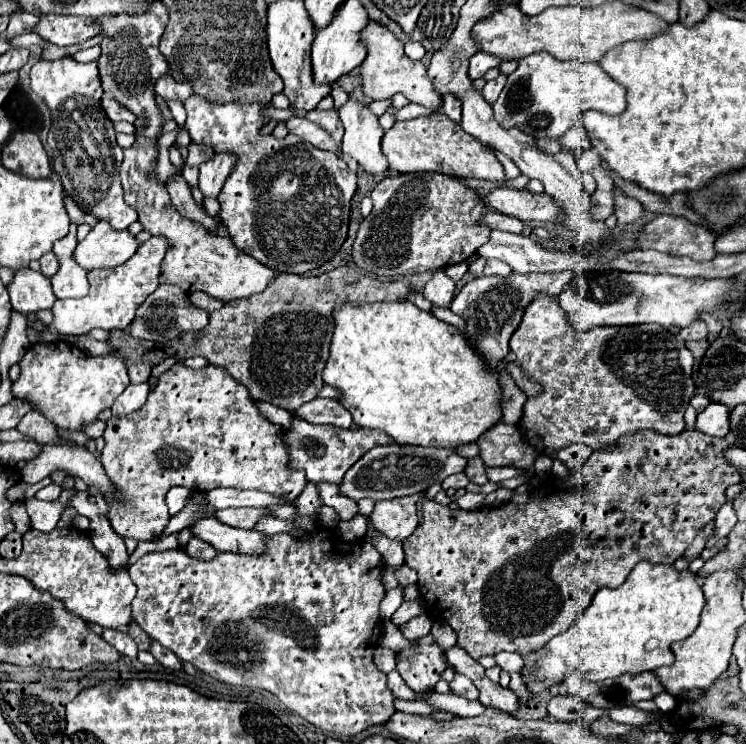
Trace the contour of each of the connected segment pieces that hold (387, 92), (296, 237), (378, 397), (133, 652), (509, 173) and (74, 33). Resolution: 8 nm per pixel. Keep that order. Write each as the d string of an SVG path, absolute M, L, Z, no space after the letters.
M369 20L367 26L359 32L361 42L367 48L367 56L361 64L359 78L363 84L363 94L371 100L389 100L393 94L401 92L403 96L409 98L409 102L421 104L429 110L437 110L441 106L441 94L433 90L431 80L425 76L425 66L421 62L415 62L405 56L403 52L403 42L383 24Z
M193 94L185 102L185 110L185 128L195 144L203 144L215 154L227 152L237 158L231 176L225 180L225 186L217 196L221 204L219 218L229 230L229 236L237 248L245 250L275 272L293 274L315 270L341 250L349 228L351 198L357 190L357 172L351 170L341 156L329 150L319 150L299 136L287 136L283 140L275 140L273 136L259 136L259 128L265 124L265 118L261 116L263 104L211 104Z
M395 300L395 302L373 302L373 304L343 304L339 308L333 310L333 320L335 320L335 332L333 332L333 340L331 340L331 348L329 348L329 360L323 372L323 382L337 388L339 390L339 404L343 404L345 410L351 412L353 422L359 428L377 428L381 432L385 432L387 436L391 436L397 444L415 444L415 446L437 446L437 448L455 448L459 444L467 444L467 442L475 442L483 430L491 428L495 422L499 422L501 418L501 384L499 384L499 372L493 372L489 368L485 368L483 360L479 360L479 354L467 346L463 334L435 318L435 314L419 310L411 300Z
M105 628L105 630L103 630L103 638L105 638L111 646L115 646L121 654L125 654L125 656L129 656L129 658L135 658L135 656L137 656L137 644L135 644L135 640L133 640L127 632Z
M497 152L497 158L499 158L499 160L501 160L501 164L505 166L505 178L507 178L507 180L521 176L521 174L519 174L519 168L517 168L517 166L507 158L507 156L503 156L501 152Z
M45 14L41 16L41 22L35 26L35 32L57 46L71 46L79 44L81 40L93 38L99 32L99 28L91 24L91 18Z

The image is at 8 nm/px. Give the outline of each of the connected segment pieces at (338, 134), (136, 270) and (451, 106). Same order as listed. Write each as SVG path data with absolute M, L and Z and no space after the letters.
M311 110L311 112L307 112L305 118L319 124L323 130L327 130L333 136L333 140L337 140L337 144L341 144L345 128L343 128L343 122L339 120L339 114L335 110L325 110L325 112Z
M153 236L145 244L137 248L137 252L119 268L107 268L107 270L95 270L89 272L89 284L91 290L85 298L79 300L57 300L53 312L53 322L45 326L37 334L37 342L51 344L57 342L59 336L79 336L93 328L127 328L131 320L135 318L135 310L143 304L143 300L159 286L159 272L161 272L161 260L169 248L169 242Z
M443 95L442 111L454 122L459 123L462 117L461 103L452 95Z

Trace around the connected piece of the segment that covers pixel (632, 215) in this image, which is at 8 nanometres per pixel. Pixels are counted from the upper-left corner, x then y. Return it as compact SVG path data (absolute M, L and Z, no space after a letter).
M615 194L615 200L613 202L615 202L615 216L617 216L619 224L631 224L637 218L641 218L641 214L643 214L641 202L637 202L631 196Z

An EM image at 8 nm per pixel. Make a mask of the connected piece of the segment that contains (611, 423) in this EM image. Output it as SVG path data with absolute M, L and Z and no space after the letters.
M539 292L529 302L509 346L517 366L541 386L539 394L527 398L519 420L519 432L539 454L553 458L561 448L575 442L585 442L593 450L607 448L607 444L613 444L619 436L635 430L655 430L675 436L685 428L683 412L695 390L691 380L693 354L665 328L655 324L619 328L597 326L587 332L577 332L567 312L559 306L557 296Z

